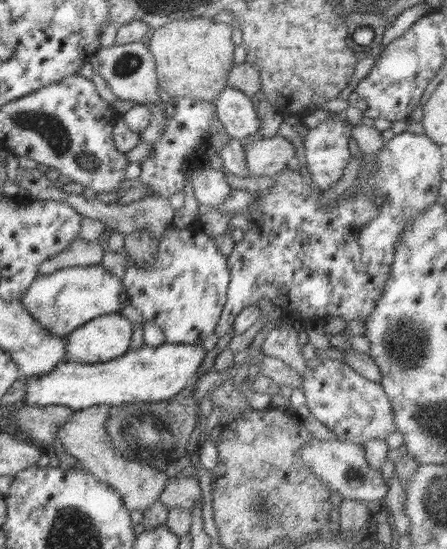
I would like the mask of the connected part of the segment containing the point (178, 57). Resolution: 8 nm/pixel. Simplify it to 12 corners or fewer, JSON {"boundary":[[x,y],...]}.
{"boundary":[[180,19],[146,37],[159,86],[211,103],[208,141],[231,140],[215,99],[234,65],[232,27]]}

